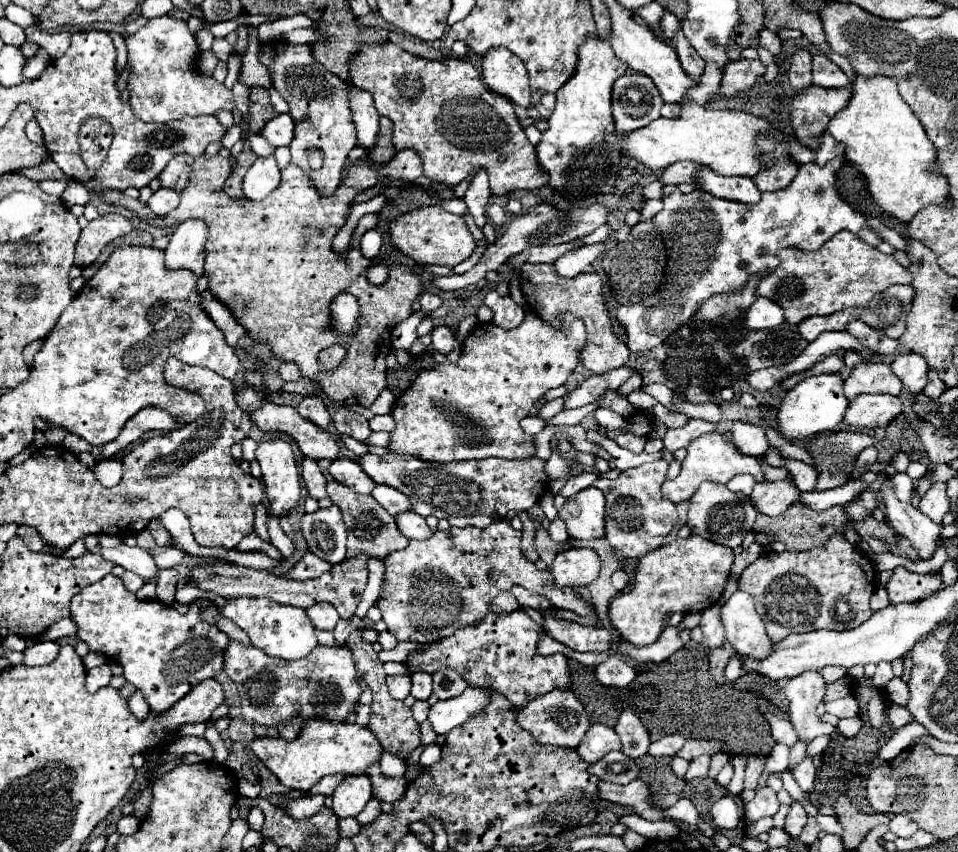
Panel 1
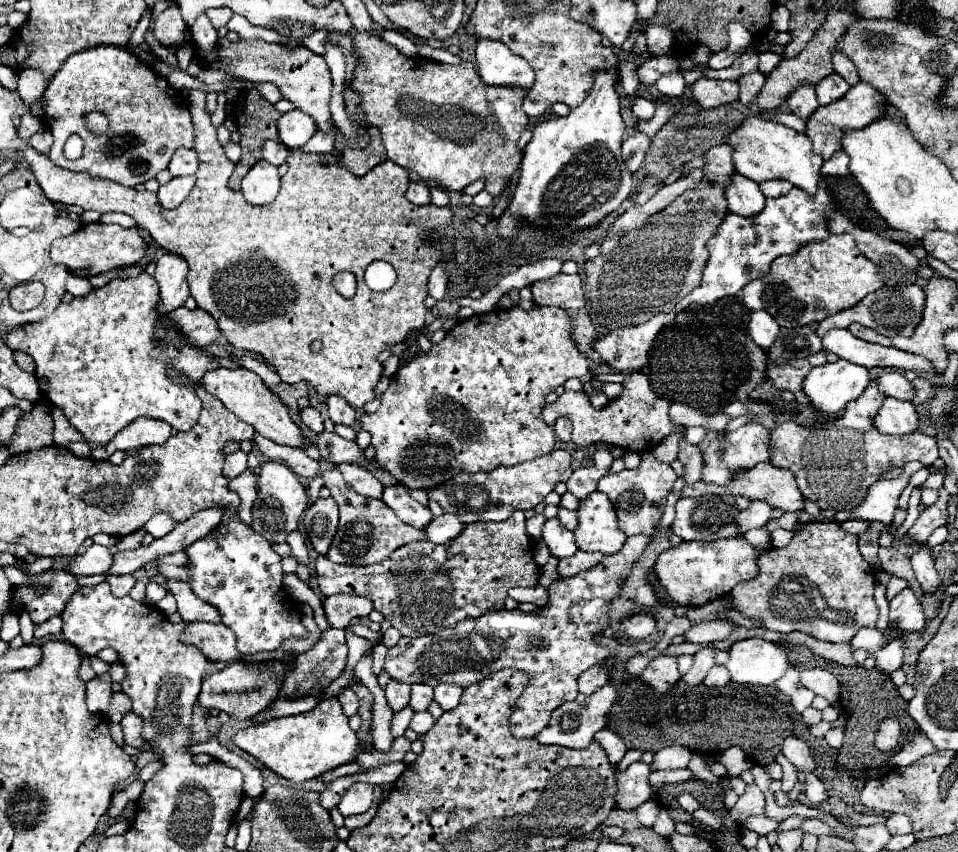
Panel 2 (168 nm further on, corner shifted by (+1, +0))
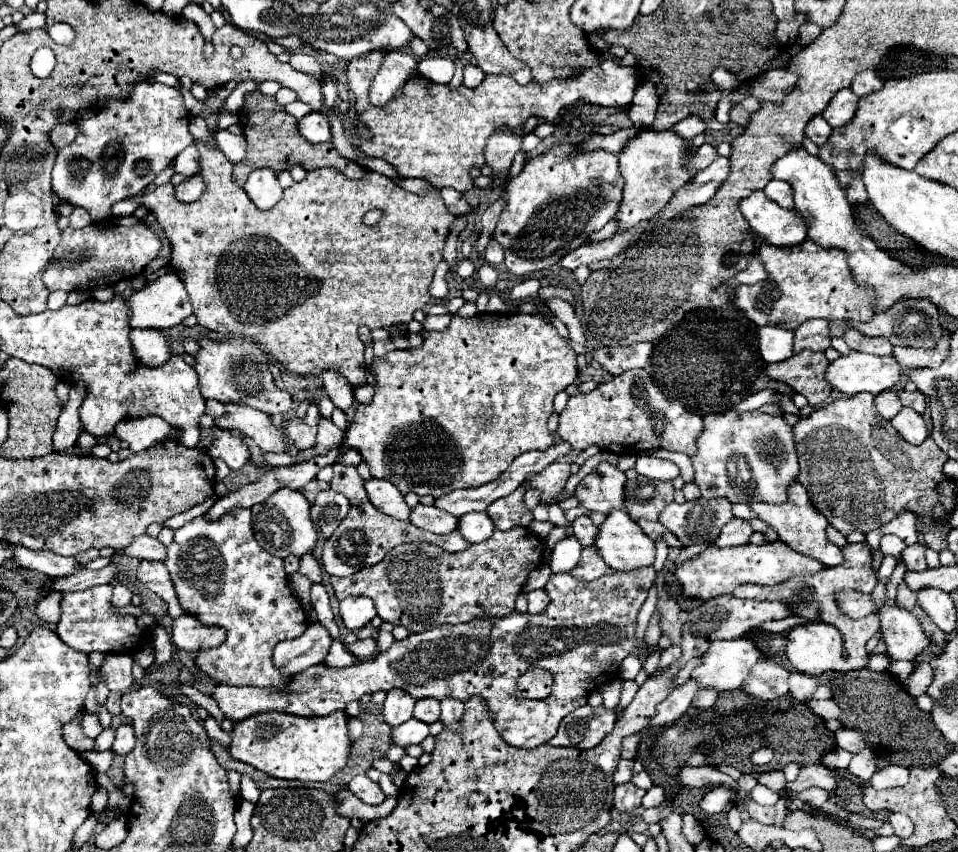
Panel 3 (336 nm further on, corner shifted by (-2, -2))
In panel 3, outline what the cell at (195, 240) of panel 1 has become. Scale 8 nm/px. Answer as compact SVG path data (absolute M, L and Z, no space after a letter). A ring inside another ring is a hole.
M172 271L160 275L142 291L136 291L128 301L132 309L130 327L140 329L170 329L192 313L186 289Z

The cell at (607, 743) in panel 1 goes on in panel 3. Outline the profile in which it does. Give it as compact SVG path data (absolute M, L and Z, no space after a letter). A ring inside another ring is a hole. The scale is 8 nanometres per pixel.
M628 735L622 741L622 759L634 759L636 757L636 747L638 747L640 735Z

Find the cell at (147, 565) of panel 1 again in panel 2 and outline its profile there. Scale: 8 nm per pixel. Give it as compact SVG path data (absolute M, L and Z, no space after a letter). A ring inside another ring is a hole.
M91 545L85 553L77 553L71 557L71 561L67 563L65 571L69 571L71 575L95 575L95 573L105 573L109 571L109 563L111 563L111 553L107 547L101 545Z

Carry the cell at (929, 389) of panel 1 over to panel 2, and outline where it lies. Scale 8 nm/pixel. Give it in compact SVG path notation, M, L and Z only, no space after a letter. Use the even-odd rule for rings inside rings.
M913 379L913 389L915 389L915 397L913 397L913 405L921 405L921 403L927 403L931 399L931 391L933 391L933 385L927 381L927 379Z

